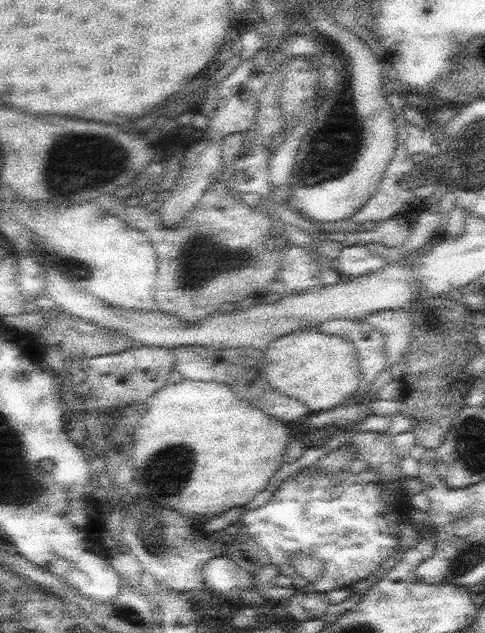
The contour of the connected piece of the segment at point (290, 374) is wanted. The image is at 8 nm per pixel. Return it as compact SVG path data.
M297 330L271 342L265 352L265 372L273 389L319 412L352 402L363 378L356 345L348 337Z

